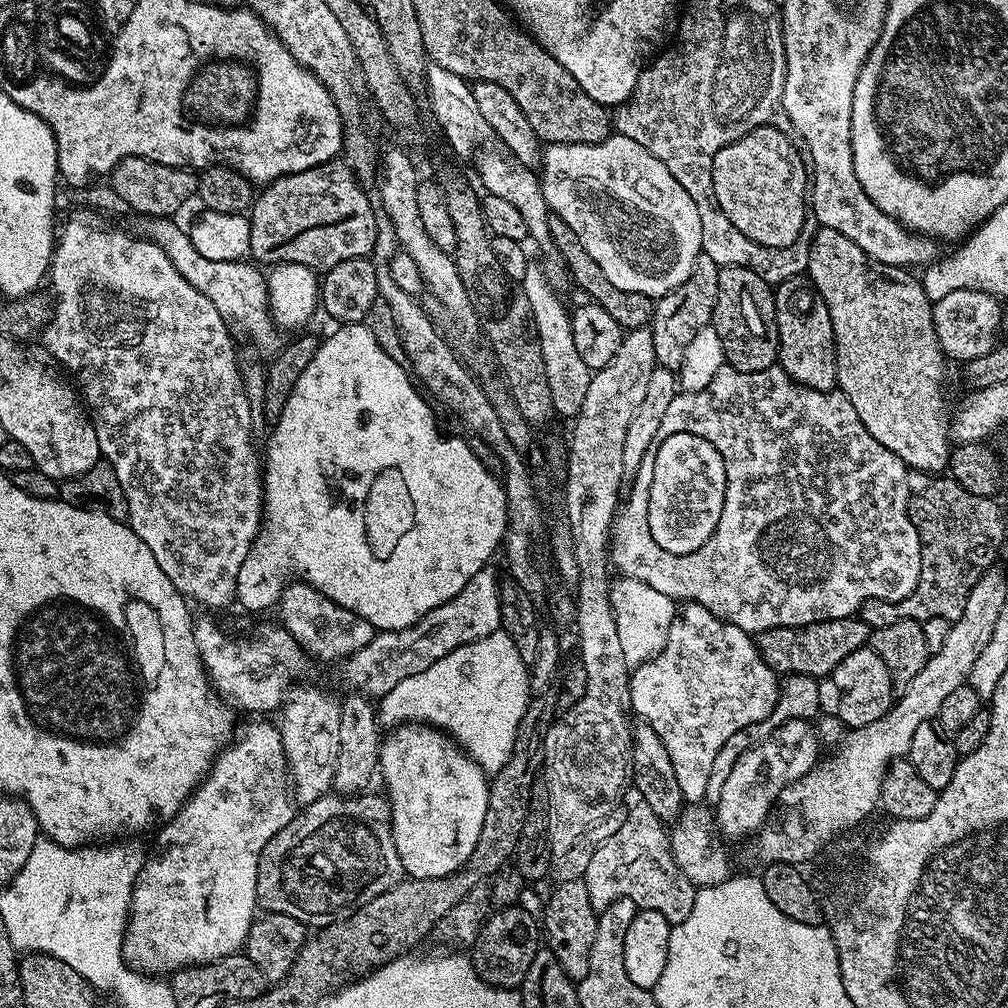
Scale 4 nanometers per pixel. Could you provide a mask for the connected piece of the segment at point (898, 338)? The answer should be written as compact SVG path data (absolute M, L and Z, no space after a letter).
M817 227L815 231L812 236L806 275L818 290L818 294L822 294L822 298L826 302L826 310L830 310L830 322L836 343L836 382L839 391L844 392L846 398L850 398L850 406L854 406L854 410L858 412L862 426L866 426L866 430L870 430L870 434L874 438L878 438L878 442L882 442L882 446L886 446L886 450L893 452L909 469L915 470L917 468L920 472L936 472L932 474L943 473L940 471L945 471L948 468L950 455L950 407L948 408L947 402L944 401L946 357L940 348L938 334L934 330L933 301L928 299L923 283L917 277L915 280L912 277L915 275L909 269L886 266L882 262L871 260L862 250L862 246L854 246L854 242L850 242L850 238L846 238L846 234L838 234L838 230Z

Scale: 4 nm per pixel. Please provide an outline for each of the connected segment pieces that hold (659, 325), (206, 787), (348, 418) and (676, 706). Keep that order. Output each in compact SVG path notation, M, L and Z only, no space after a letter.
M701 254L694 262L694 270L690 274L690 278L686 278L686 282L682 282L682 286L670 290L665 296L659 297L655 301L650 327L654 338L656 363L659 367L679 370L686 358L686 350L690 346L694 334L698 334L698 330L702 330L703 327L711 325L712 307L718 302L718 274L720 269L721 265L716 264L714 258Z
M260 718L257 724L248 724L244 728L244 733L241 734L240 740L233 739L231 743L220 749L217 757L212 762L212 769L208 771L207 776L200 781L198 787L196 787L195 792L189 796L188 801L184 803L183 806L178 810L178 814L174 814L174 818L168 821L167 824L163 825L159 829L160 832L156 836L156 845L152 848L152 856L150 855L144 861L144 868L138 874L136 879L136 885L132 891L132 908L128 911L128 929L124 932L124 959L127 961L131 967L145 973L145 974L164 974L160 972L165 972L165 974L171 974L176 971L177 968L189 968L192 964L209 964L211 960L220 960L224 956L234 956L237 955L243 949L245 942L248 940L248 935L250 934L250 926L252 925L254 917L258 912L258 901L256 895L258 894L258 866L260 865L260 855L262 850L266 846L266 842L270 842L270 838L274 838L274 834L278 834L278 830L285 828L288 823L291 822L294 815L294 797L292 794L292 789L290 787L290 777L288 774L288 759L284 753L284 747L282 746L282 738L280 737L280 729L275 723L267 724L267 719Z
M364 323L341 324L335 330L337 332L321 339L318 354L314 354L310 366L302 370L302 378L298 378L294 390L290 390L290 398L286 398L282 414L271 425L268 453L262 456L262 523L246 562L242 562L242 570L238 570L234 600L248 612L275 609L284 589L297 580L314 586L326 594L326 598L338 602L338 606L366 618L373 628L382 632L401 632L430 614L430 610L442 606L442 602L450 602L450 598L454 598L454 594L458 594L458 590L462 590L462 586L466 586L466 582L470 582L470 578L474 578L474 574L478 574L478 570L491 561L488 559L504 543L504 532L508 526L508 499L503 483L490 474L487 463L476 457L475 450L466 441L440 433L431 406L420 397L421 389L414 383L405 365L400 360L390 358L390 354L378 346L374 334L370 334Z
M689 602L672 619L662 651L631 669L626 700L662 740L683 799L700 802L708 796L714 754L722 750L726 738L767 718L781 691L778 673L761 658L749 633L701 604Z

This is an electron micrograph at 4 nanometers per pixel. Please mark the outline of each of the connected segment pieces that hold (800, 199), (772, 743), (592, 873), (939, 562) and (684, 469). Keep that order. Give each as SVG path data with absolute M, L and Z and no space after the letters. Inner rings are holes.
M755 128L718 150L711 164L717 207L742 234L767 248L790 246L805 231L808 173L801 149L796 149L792 142L792 136L782 134L777 128Z
M787 720L778 730L774 730L761 740L752 745L734 762L734 770L730 770L730 778L722 786L719 796L715 797L714 824L724 836L748 836L760 831L769 823L771 814L777 807L780 795L790 785L801 780L811 768L818 763L816 750L820 740L812 729L813 721Z
M641 802L635 804L633 808L627 809L626 822L594 851L594 858L586 869L583 881L590 894L590 906L594 906L594 910L599 914L606 910L606 906L610 906L610 902L614 902L620 896L629 896L636 903L637 909L658 910L658 914L662 914L662 918L666 918L669 924L680 924L694 906L697 889L676 864L666 824L651 812L650 806Z
M936 478L920 493L913 495L908 502L908 516L918 530L918 538L922 546L922 570L918 578L918 586L906 598L901 600L867 600L862 602L859 617L868 624L869 629L891 626L903 620L919 620L930 618L946 618L949 622L957 620L966 610L966 598L970 598L970 590L993 567L996 555L1004 544L1004 512L991 496L970 494L958 481L951 478Z
M676 436L670 448L672 452L653 453L654 476L660 476L660 504L656 504L656 496L649 496L647 514L654 538L663 549L677 556L694 553L718 526L725 502L726 473L722 456L704 438ZM664 472L668 472L668 476L676 472L676 488L668 488L672 500L664 500ZM688 480L692 480L692 484L688 484Z

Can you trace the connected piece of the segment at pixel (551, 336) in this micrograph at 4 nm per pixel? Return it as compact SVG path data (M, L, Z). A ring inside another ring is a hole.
M536 262L529 263L526 278L520 282L520 286L522 295L530 302L533 327L536 329L539 344L542 346L543 364L546 366L547 384L550 386L552 409L557 413L562 412L568 418L575 417L581 410L583 399L586 398L587 387L590 384L593 371L579 357L574 343L573 326L569 309L566 310L564 308L557 296L559 293L550 284L547 273L543 272L541 266L536 264Z

